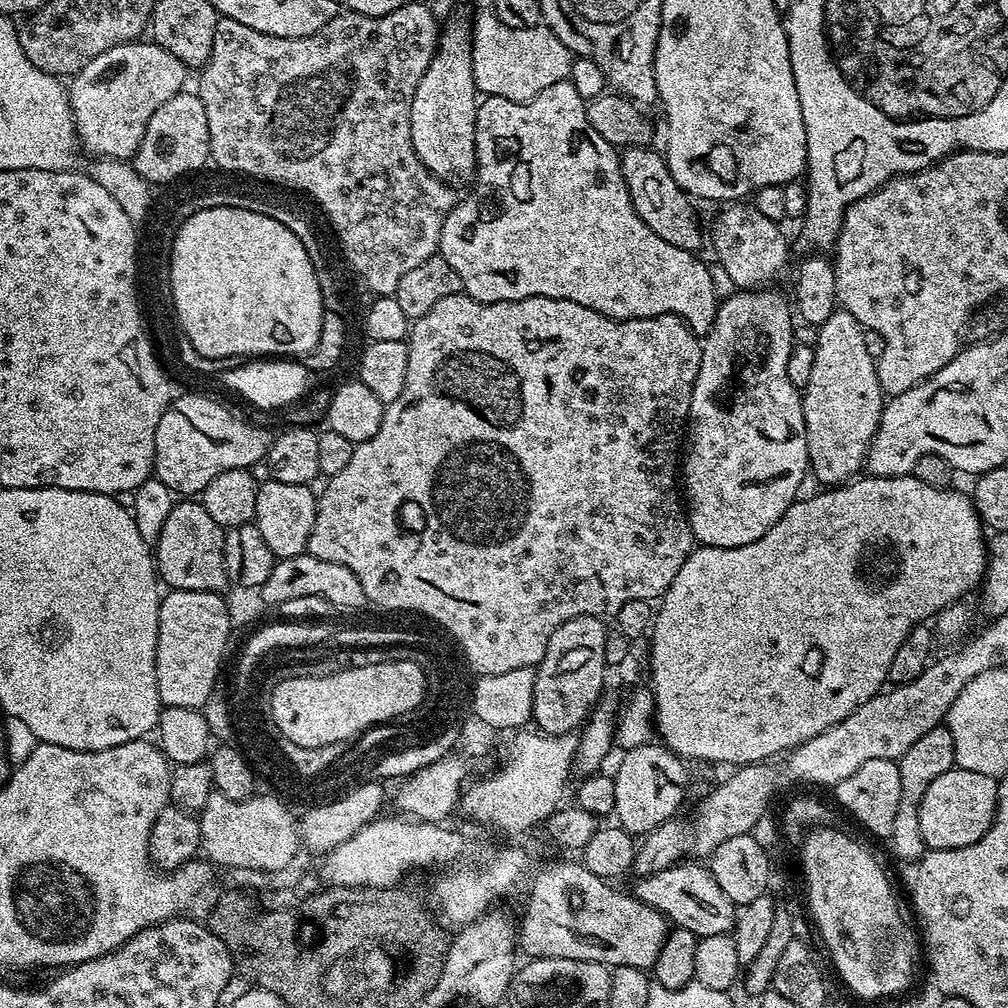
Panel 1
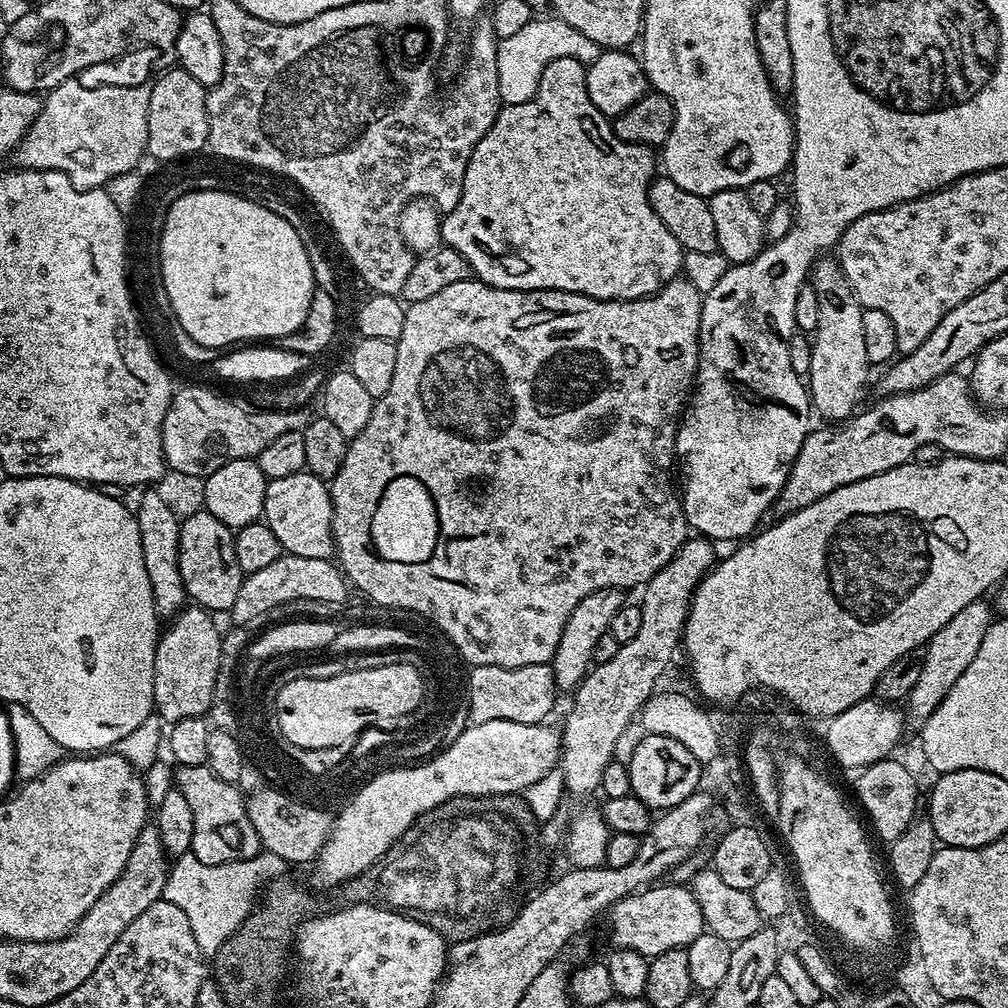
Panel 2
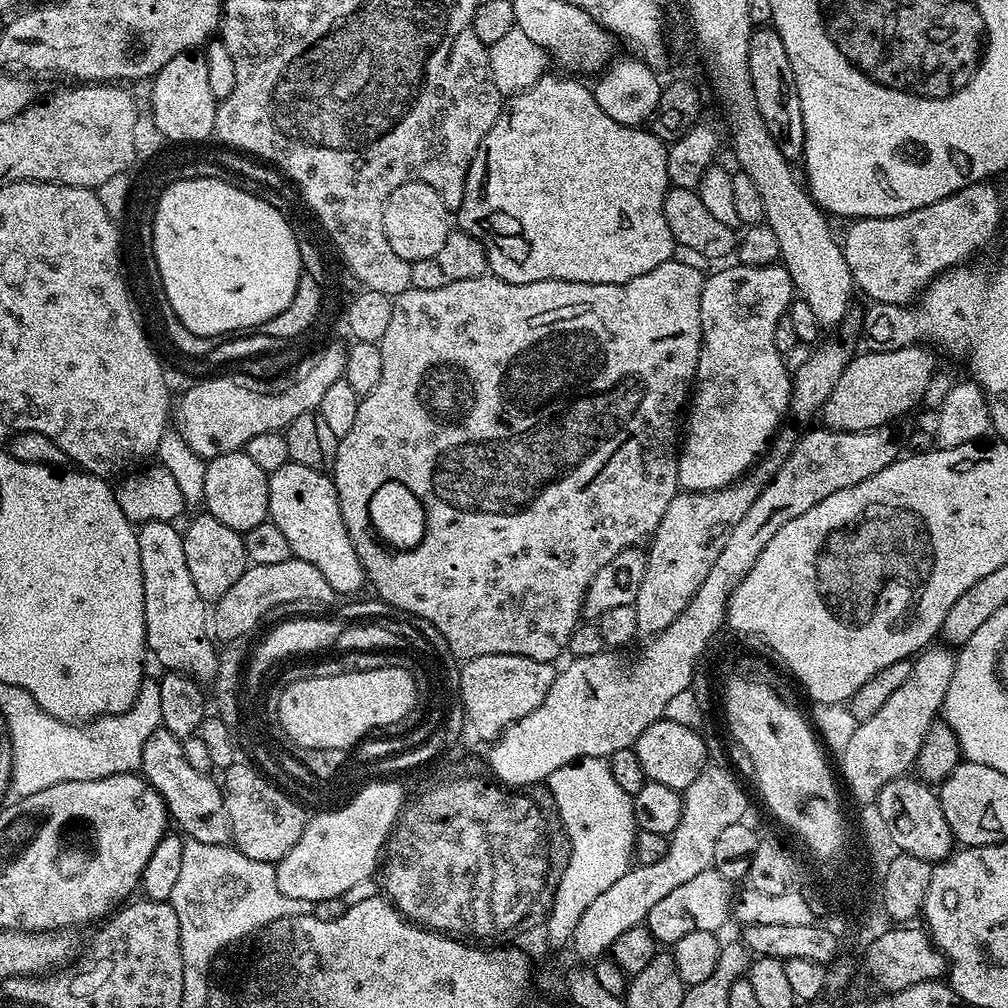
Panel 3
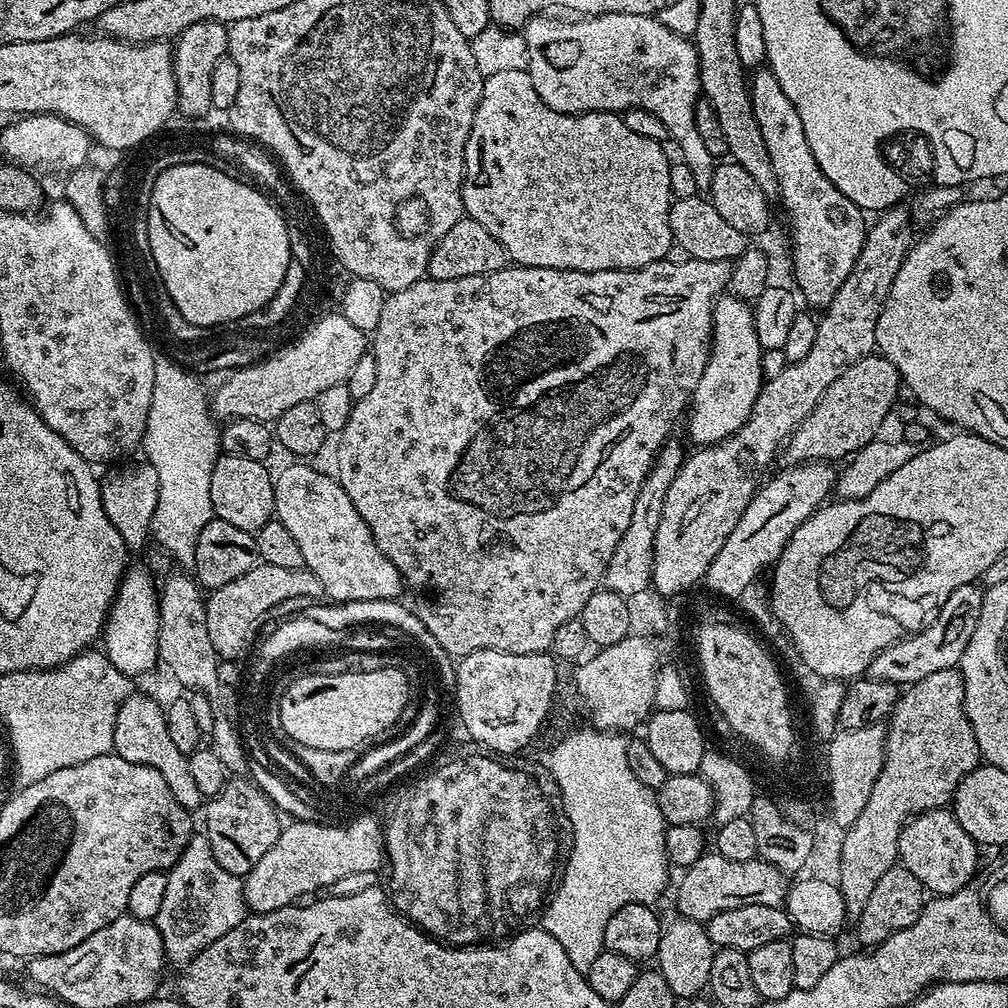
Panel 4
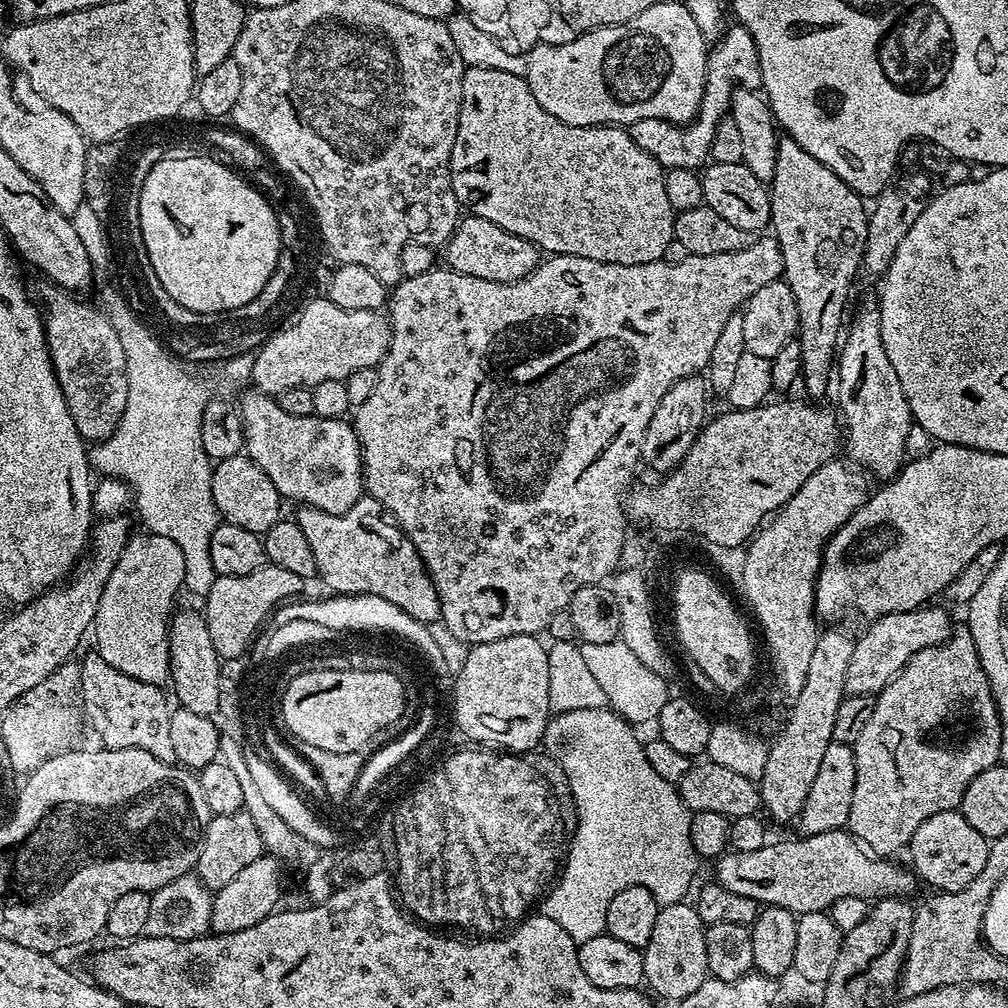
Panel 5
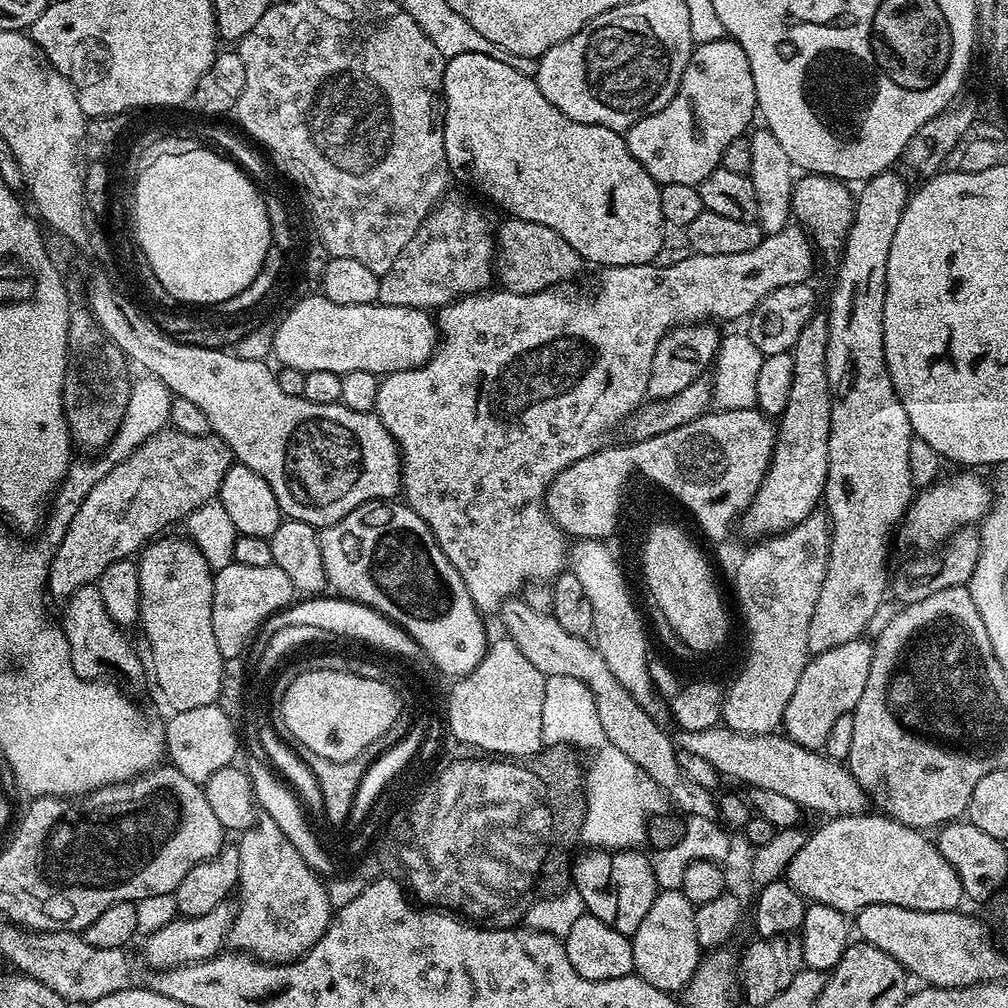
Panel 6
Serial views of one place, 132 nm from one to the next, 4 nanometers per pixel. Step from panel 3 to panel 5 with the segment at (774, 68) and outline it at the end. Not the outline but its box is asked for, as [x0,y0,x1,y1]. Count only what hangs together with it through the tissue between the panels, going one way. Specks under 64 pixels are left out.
[770,134,870,396]

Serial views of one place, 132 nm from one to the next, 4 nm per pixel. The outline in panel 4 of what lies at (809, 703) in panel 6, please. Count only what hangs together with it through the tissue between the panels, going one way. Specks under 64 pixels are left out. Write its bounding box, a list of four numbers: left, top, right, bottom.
[867,583,985,686]

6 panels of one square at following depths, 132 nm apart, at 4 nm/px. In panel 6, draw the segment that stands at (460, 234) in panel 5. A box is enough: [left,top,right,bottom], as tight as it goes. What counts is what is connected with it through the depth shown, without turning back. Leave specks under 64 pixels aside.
[494,218,582,294]

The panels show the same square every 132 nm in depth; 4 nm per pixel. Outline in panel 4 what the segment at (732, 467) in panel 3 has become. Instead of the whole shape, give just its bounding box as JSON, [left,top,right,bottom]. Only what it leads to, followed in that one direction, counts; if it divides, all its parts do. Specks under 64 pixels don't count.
[688,294,764,446]

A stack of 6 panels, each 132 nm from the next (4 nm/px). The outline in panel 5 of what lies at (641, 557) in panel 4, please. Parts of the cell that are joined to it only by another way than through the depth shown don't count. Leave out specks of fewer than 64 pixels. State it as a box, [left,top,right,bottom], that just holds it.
[640,374,706,474]

